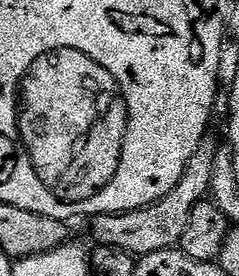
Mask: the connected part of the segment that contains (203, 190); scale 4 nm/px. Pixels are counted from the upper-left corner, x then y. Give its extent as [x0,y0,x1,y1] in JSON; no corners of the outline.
[92,142,216,258]

